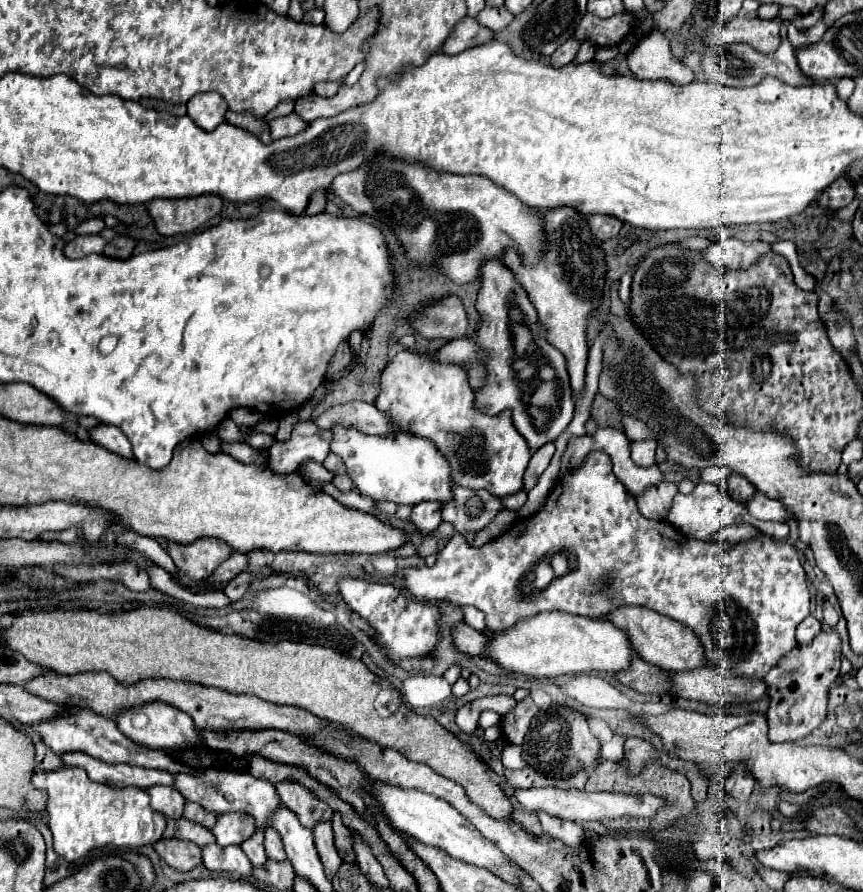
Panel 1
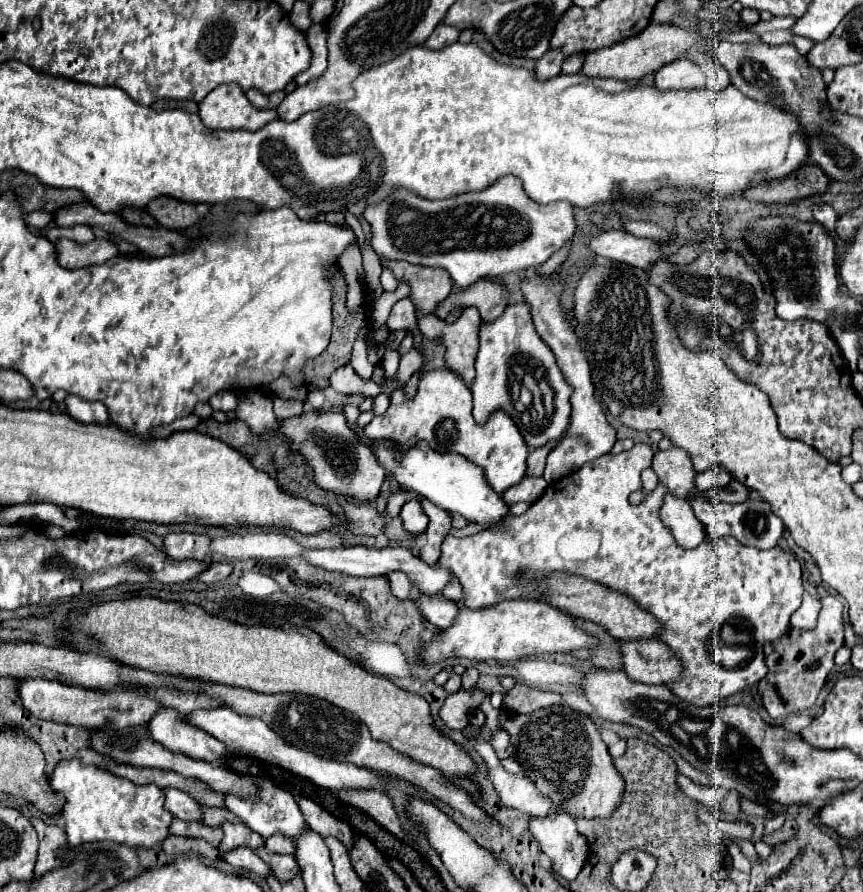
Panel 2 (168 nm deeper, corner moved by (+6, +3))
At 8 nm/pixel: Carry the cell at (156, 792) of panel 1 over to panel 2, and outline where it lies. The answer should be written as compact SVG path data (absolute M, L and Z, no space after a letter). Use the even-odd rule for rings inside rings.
M164 789L164 807L178 819L184 819L184 821L200 821L200 805L190 799L190 795L186 795L184 791L178 791L178 789Z

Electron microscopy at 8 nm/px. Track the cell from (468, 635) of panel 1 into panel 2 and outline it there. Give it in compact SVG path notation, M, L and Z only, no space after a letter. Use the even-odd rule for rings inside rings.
M420 595L418 603L420 603L420 611L424 611L424 617L430 623L434 623L438 629L452 627L452 623L456 621L456 615L460 611L458 605L448 601L444 595L436 595L436 597Z

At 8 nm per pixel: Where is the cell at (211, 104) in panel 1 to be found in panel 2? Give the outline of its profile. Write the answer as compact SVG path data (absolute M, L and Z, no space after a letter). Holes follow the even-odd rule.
M220 85L198 103L198 117L208 129L248 129L258 131L266 123L280 119L274 109L256 111L240 87Z

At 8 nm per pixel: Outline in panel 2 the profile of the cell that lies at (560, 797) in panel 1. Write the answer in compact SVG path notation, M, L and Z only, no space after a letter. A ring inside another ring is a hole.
M474 743L474 749L486 761L488 777L506 807L518 809L530 817L546 817L550 813L552 801L544 797L526 775L508 773L500 765L500 759L496 757L490 743Z

